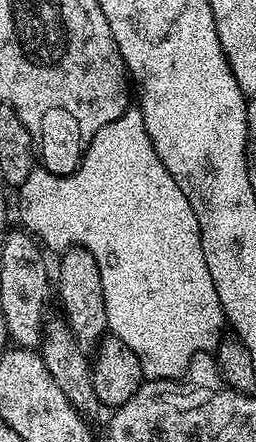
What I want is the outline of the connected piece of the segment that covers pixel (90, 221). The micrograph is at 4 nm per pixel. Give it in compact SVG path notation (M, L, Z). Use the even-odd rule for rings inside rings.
M129 109L121 117L117 117L117 121L106 123L93 137L87 154L84 155L82 163L72 175L53 175L50 171L36 169L31 171L26 181L19 186L17 195L19 195L19 217L22 221L20 224L45 247L47 245L49 248L57 250L57 253L72 246L83 247L85 250L91 251L93 257L96 258L97 268L101 273L101 286L104 290L105 311L108 313L110 334L121 337L121 341L125 341L125 345L129 345L129 349L133 349L133 353L137 353L137 357L141 361L144 380L176 380L187 374L187 367L194 355L211 353L218 347L220 339L225 334L225 320L221 301L217 297L217 289L213 289L213 277L209 277L209 265L205 265L199 222L193 213L193 205L189 205L185 193L181 193L181 189L177 185L177 181L173 181L169 169L165 169L165 165L161 165L161 157L157 157L157 153L153 149L153 141L145 127L145 117L138 109Z

